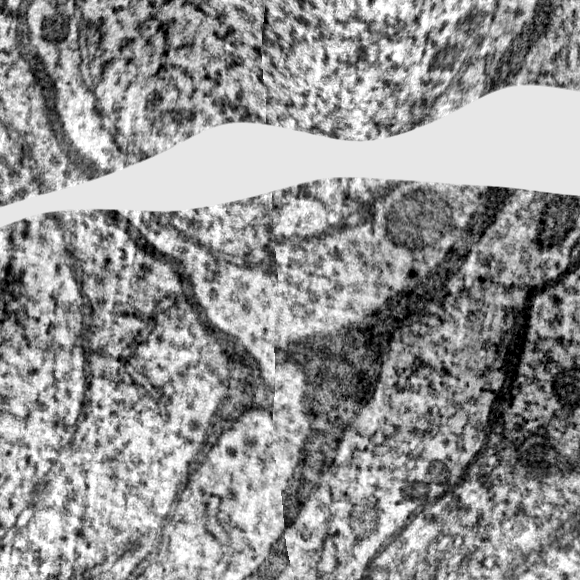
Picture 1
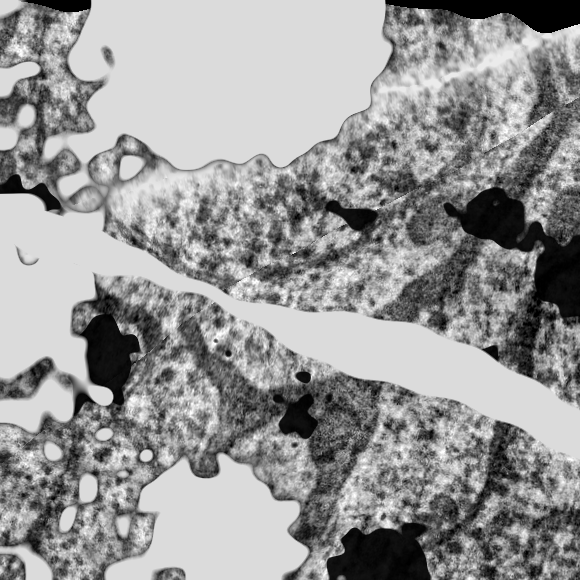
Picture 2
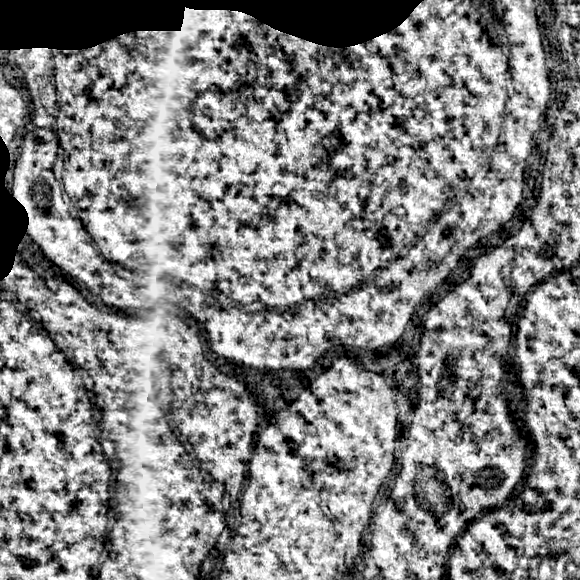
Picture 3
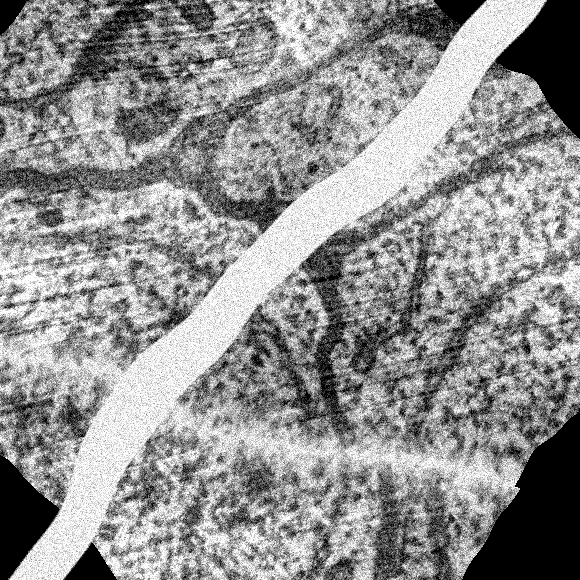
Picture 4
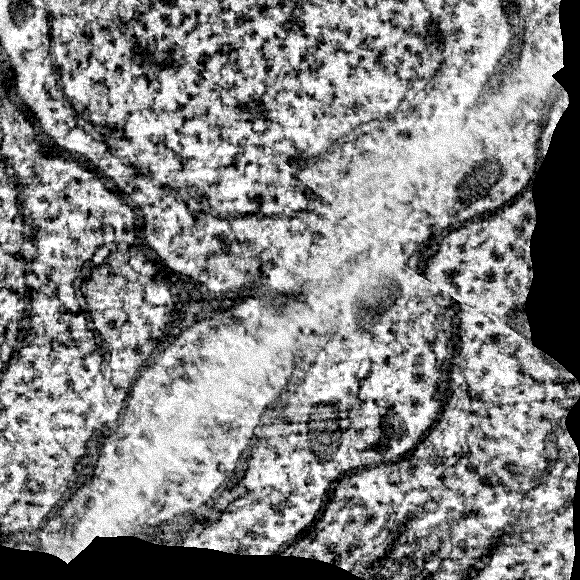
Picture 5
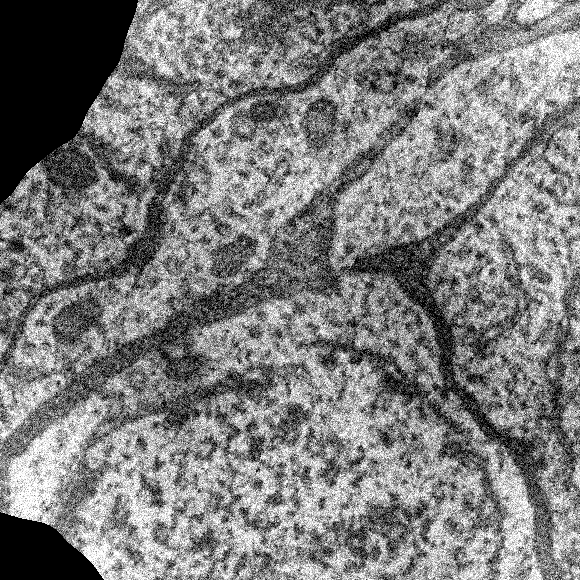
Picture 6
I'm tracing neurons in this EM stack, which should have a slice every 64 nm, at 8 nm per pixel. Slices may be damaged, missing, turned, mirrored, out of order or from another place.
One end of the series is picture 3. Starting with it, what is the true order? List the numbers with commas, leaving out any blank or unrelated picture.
3, 4, 5, 6, 2, 1

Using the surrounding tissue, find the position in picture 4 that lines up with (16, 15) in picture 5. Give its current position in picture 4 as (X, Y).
(342, 579)

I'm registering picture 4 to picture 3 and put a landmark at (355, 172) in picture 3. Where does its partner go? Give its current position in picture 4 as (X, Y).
(65, 318)

